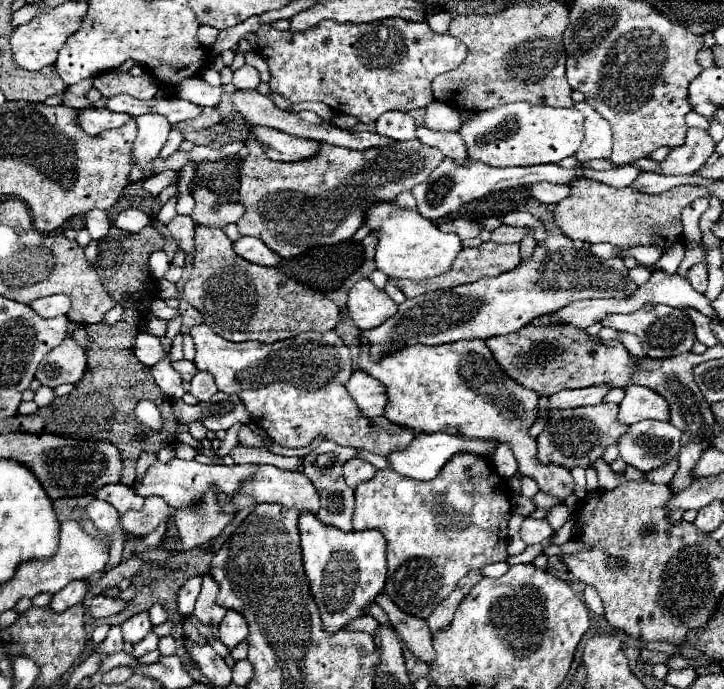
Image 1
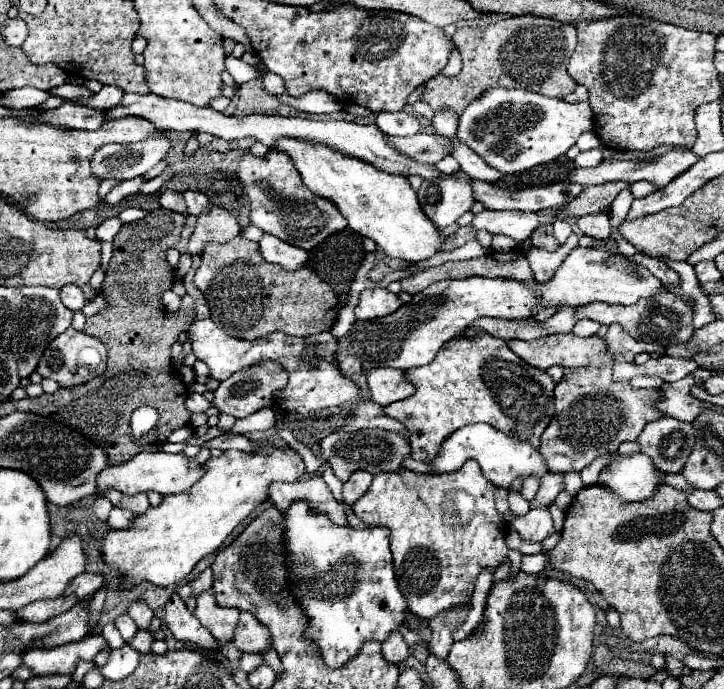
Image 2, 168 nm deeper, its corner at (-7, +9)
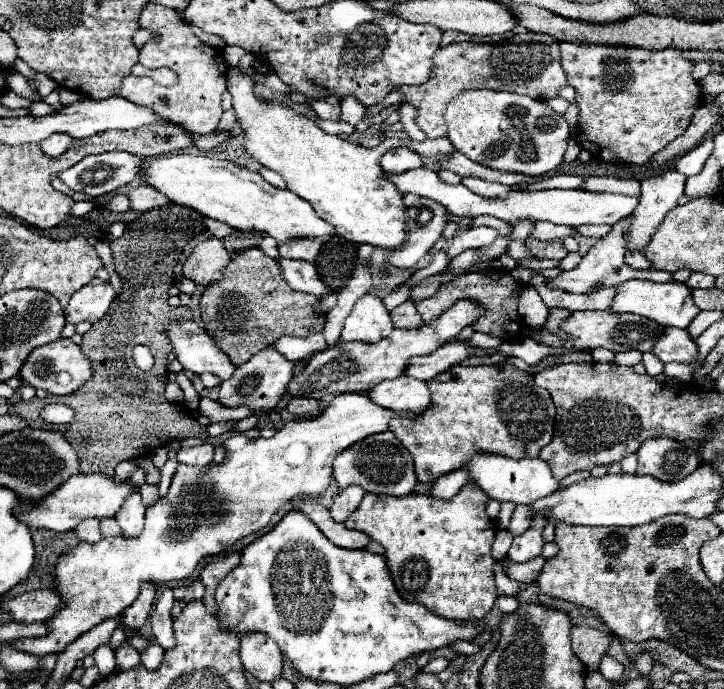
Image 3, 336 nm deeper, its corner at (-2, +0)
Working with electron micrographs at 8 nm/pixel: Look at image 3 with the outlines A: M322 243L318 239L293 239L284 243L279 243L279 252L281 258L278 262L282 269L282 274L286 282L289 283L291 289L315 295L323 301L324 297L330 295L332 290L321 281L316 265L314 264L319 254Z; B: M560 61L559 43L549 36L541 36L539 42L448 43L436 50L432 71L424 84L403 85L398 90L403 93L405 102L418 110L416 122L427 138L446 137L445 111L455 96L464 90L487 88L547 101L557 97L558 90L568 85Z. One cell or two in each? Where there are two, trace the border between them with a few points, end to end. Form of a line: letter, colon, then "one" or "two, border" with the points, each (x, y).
A: two, border (281, 258), (297, 259), (313, 261)
B: one

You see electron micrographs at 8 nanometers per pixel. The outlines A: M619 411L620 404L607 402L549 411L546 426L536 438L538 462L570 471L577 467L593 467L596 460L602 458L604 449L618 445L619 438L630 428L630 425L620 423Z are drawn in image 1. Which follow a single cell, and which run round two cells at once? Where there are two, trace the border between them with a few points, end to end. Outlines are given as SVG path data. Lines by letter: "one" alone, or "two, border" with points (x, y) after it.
A: one

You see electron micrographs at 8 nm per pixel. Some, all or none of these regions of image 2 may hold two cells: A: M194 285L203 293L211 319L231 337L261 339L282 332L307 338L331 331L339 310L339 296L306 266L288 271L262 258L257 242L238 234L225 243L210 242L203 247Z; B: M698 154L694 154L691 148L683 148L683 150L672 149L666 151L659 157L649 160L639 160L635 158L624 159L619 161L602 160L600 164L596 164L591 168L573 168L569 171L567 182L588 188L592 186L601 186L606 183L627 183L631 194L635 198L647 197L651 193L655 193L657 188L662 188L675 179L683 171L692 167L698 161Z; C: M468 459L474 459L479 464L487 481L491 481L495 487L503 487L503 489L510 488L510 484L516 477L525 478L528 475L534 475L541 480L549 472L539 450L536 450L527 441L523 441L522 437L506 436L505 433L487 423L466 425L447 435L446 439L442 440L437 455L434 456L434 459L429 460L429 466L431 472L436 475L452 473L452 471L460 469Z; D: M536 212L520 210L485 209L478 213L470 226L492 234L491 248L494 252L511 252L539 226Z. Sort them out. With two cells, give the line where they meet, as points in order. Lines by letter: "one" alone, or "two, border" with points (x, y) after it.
A: one
B: two, border (628, 184), (645, 179), (653, 182), (657, 187)
C: one
D: two, border (492, 234), (496, 232), (507, 234), (518, 243)

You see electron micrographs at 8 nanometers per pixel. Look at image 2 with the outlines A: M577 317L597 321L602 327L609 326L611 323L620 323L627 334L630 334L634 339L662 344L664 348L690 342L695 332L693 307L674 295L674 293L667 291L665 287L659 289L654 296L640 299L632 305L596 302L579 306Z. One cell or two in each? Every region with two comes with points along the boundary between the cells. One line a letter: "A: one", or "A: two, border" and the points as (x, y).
A: one

